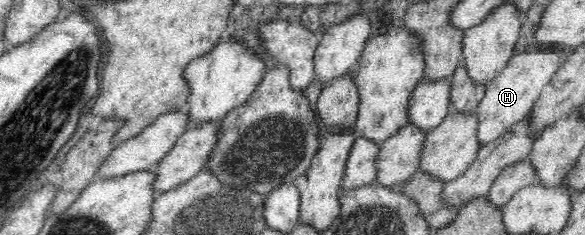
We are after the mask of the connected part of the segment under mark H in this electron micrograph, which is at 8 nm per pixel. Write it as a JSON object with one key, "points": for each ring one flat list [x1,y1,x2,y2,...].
{"points":[[533,42,525,52,513,54,509,58,507,66,489,81,485,96,477,105,475,113,479,119,479,128,476,131,476,138,481,146,506,134,514,124,531,112,545,85,559,70,565,56,567,52,561,46,555,46,553,50,538,50]]}

